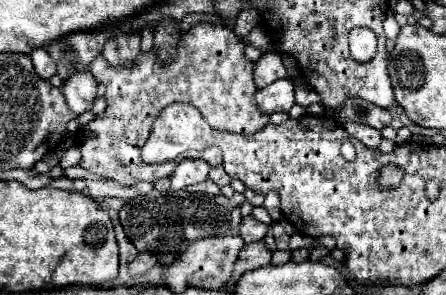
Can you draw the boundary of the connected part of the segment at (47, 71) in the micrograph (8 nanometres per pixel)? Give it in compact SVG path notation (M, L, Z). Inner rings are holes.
M34 48L30 52L30 58L32 58L32 64L34 64L34 70L40 78L44 80L50 80L54 74L56 74L56 64L54 60L50 58L50 54L44 50L44 48Z

